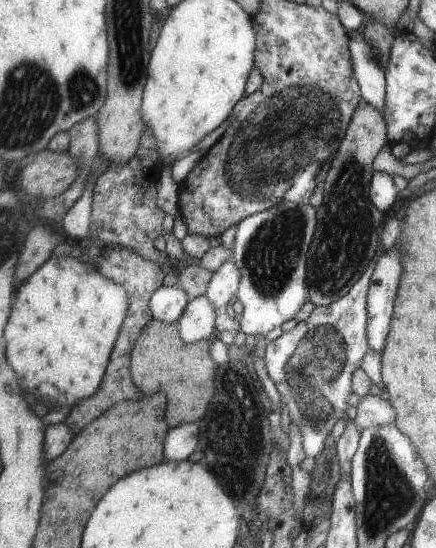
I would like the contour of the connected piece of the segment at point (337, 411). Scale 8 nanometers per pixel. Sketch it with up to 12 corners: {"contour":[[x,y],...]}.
{"contour":[[374,264],[266,342],[263,362],[307,458],[367,352]]}

